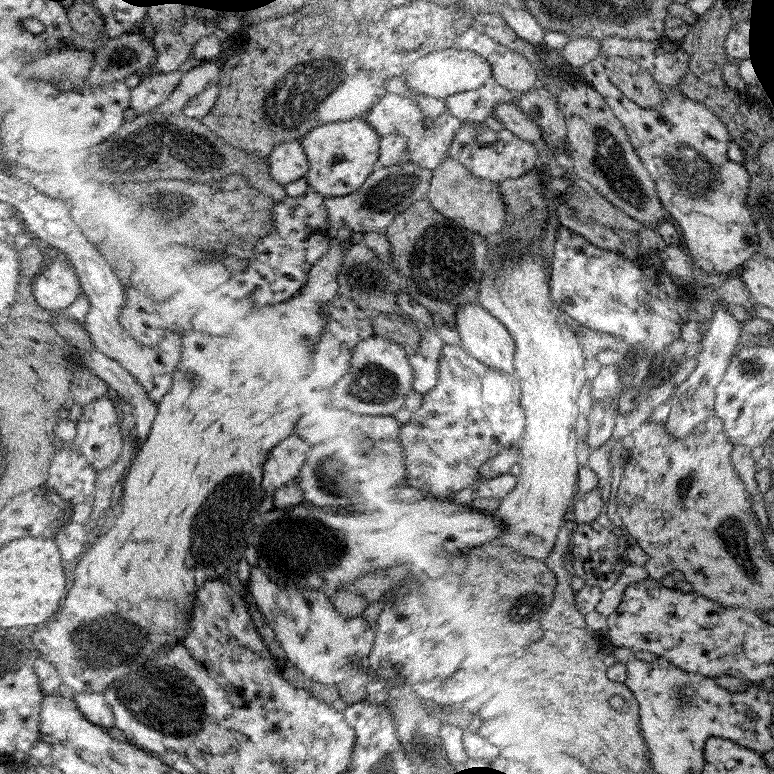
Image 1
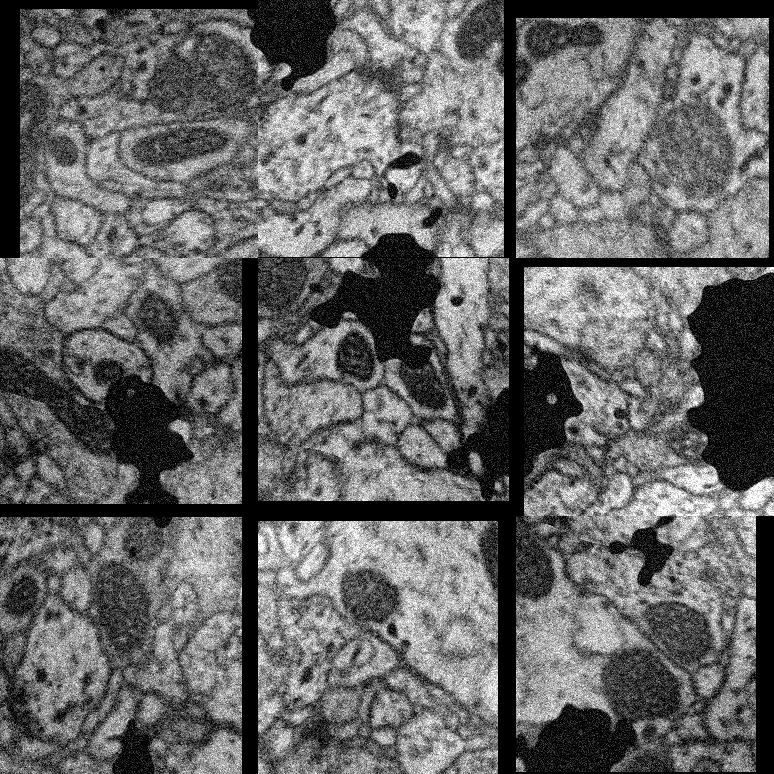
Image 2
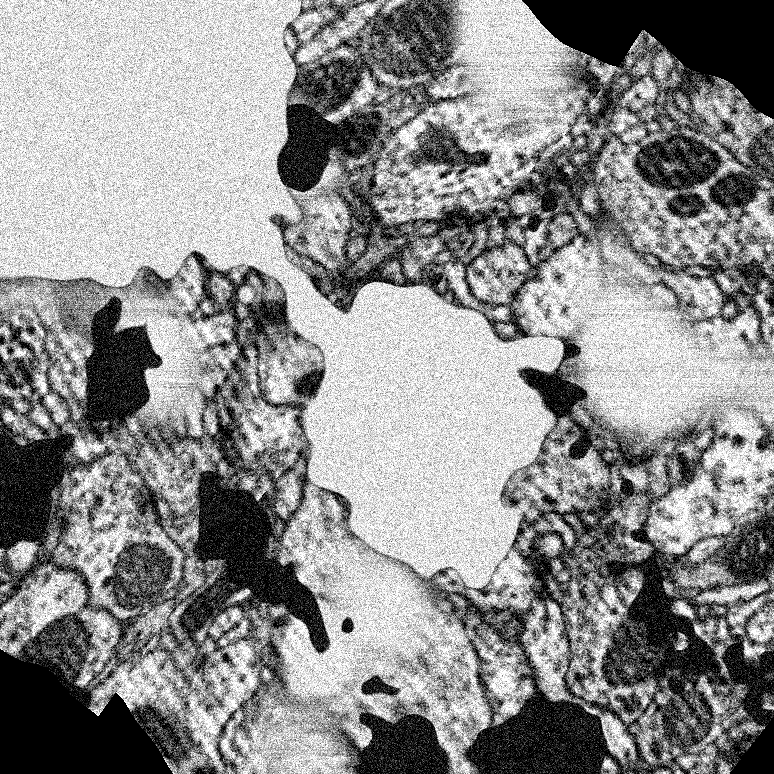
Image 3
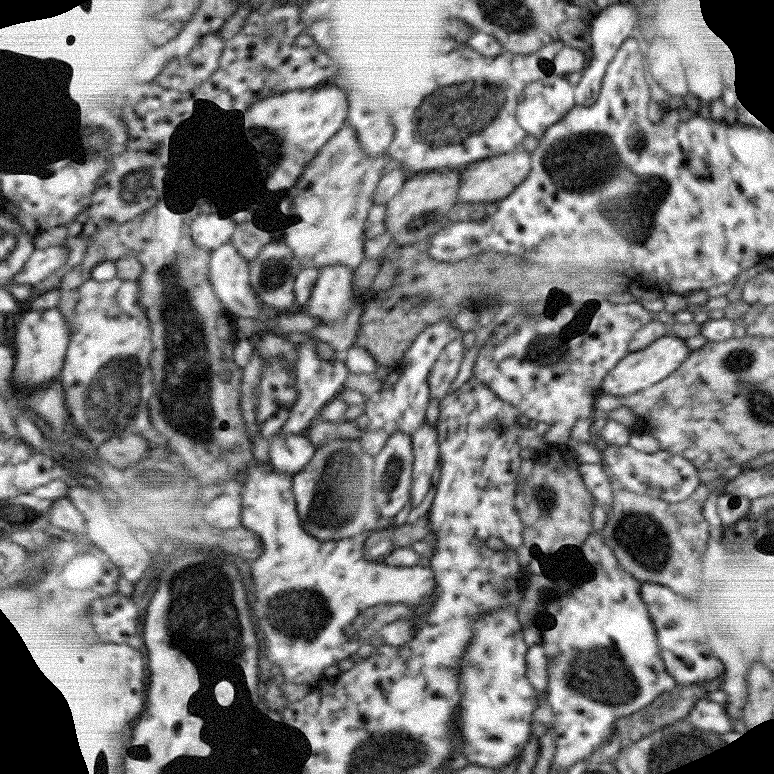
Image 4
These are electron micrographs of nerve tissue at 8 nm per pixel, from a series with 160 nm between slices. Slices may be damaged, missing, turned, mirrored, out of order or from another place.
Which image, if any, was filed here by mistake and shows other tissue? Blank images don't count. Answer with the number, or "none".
none

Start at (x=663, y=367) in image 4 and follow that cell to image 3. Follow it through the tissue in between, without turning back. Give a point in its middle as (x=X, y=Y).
(x=557, y=301)

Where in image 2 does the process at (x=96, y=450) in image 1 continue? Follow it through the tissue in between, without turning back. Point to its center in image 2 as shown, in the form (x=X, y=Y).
(x=390, y=706)

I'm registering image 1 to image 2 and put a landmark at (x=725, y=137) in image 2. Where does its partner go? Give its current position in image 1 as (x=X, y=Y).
(x=697, y=723)

